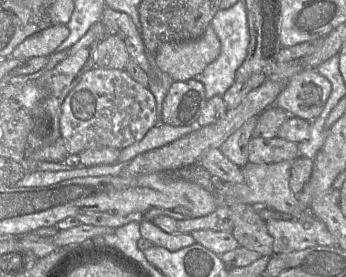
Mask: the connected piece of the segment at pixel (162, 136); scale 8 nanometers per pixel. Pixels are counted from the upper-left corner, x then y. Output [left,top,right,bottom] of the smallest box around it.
[118,121,198,163]

